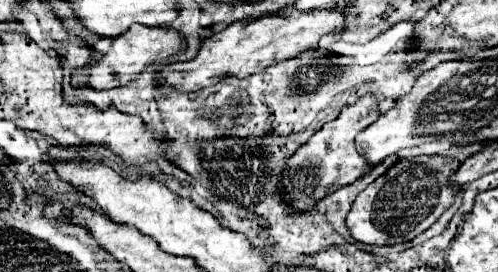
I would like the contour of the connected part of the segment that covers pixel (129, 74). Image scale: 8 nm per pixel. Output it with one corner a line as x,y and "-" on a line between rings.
132,24
132,28
128,32
114,38
114,46
110,48
110,52
106,52
96,64
90,64
88,68
74,72
72,84
74,86
86,84
96,90
124,86
128,82
136,80
136,76
140,72
144,72
144,68
150,68
158,60
166,60
170,56
182,54
184,50
186,50
186,40
180,32
176,32
172,28
144,28
142,24

